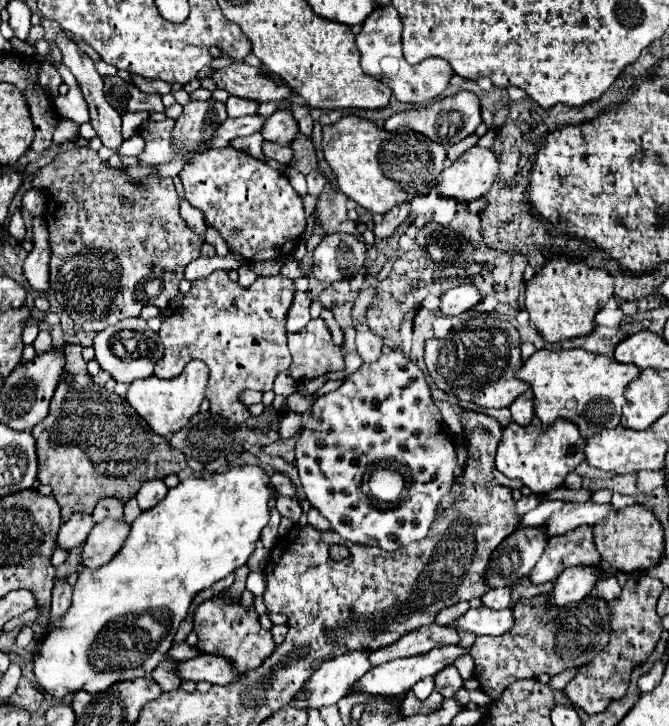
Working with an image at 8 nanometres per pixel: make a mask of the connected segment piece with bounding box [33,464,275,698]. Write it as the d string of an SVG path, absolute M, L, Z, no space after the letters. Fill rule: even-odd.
M243 464L229 466L221 474L189 476L171 488L161 504L141 512L131 524L129 538L121 552L109 564L97 570L85 568L79 574L77 584L73 586L73 604L69 612L61 622L53 622L49 626L45 640L37 648L33 662L37 686L57 698L63 698L77 690L97 694L115 682L149 676L167 656L175 632L187 616L193 596L229 576L235 568L249 560L261 530L271 518L269 502L273 496L275 488L267 482L265 470L255 464ZM153 624L155 634L147 628Z

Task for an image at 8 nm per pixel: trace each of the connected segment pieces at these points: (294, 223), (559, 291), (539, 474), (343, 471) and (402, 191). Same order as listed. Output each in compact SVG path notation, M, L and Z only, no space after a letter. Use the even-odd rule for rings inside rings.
M227 146L211 148L211 150L205 150L203 154L197 154L191 162L183 166L179 176L185 186L185 198L193 206L203 210L205 220L221 232L229 250L237 250L247 260L257 260L259 256L263 258L287 256L297 246L305 230L305 212L303 212L301 196L293 192L285 174L269 168L261 160L249 156L247 152Z
M549 256L543 268L531 280L527 280L525 310L529 312L531 324L547 342L561 342L589 334L595 328L595 314L605 308L611 296L613 276L607 270L591 268L583 260Z
M535 416L529 426L519 426L515 422L505 426L495 462L501 474L523 480L525 486L539 494L555 490L559 484L563 484L565 476L585 460L585 444L587 440L581 436L577 424L571 424L569 420L555 420L553 424L545 426Z
M393 350L389 354L383 354L377 362L363 364L355 374L347 376L335 392L329 392L315 400L311 416L297 438L295 466L299 470L307 500L311 502L311 506L321 510L321 514L331 522L331 528L343 540L367 546L375 544L385 550L397 550L409 542L427 536L427 530L435 516L435 508L441 496L449 492L453 482L453 470L457 466L453 450L455 446L449 426L445 424L437 406L431 400L425 374L399 350ZM377 460L409 466L413 478L409 486L409 508L379 510L363 492L363 470L367 470L367 466Z
M349 114L335 124L323 126L323 154L337 174L339 190L347 198L373 214L385 214L397 204L429 194L431 188L441 182L447 150L413 130L389 132L373 120Z

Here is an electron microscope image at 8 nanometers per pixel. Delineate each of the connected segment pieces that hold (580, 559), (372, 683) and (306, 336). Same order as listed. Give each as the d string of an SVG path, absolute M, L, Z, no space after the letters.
M581 526L567 534L553 536L545 548L545 556L535 564L529 580L533 584L553 582L565 568L569 566L597 566L601 564L601 556L593 546L593 528Z
M441 646L441 648L433 648L431 652L421 654L421 656L393 660L389 664L381 664L381 666L371 668L361 680L357 680L357 684L353 684L353 690L369 692L369 694L381 694L381 696L395 696L395 694L401 694L401 692L411 690L413 684L419 682L421 678L439 674L445 666L451 666L457 658L461 658L465 654L469 654L469 648L461 648L461 646Z
M315 318L303 330L289 334L289 350L293 356L289 370L295 380L317 378L325 372L339 372L345 368L341 350L333 344L329 328L321 318Z

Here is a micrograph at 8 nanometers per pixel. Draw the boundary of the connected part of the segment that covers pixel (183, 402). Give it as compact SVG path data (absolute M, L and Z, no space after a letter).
M191 360L183 374L171 380L161 380L157 376L149 376L145 380L135 380L129 386L127 402L135 408L135 412L151 426L153 432L167 436L181 430L187 420L199 410L201 402L205 400L205 388L209 382L209 368L203 360Z

